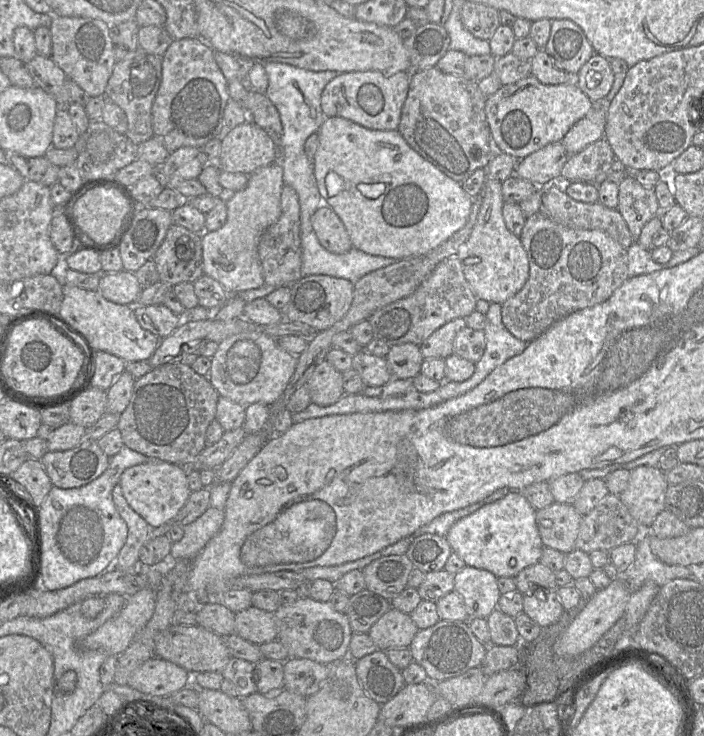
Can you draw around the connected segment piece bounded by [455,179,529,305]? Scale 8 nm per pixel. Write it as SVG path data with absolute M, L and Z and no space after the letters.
M486 179L479 198L480 210L476 223L455 257L460 260L464 276L476 297L502 305L525 285L529 277L529 260L519 236L506 227L502 214L504 200L501 183Z

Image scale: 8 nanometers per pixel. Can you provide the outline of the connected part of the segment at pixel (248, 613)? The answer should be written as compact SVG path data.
M250 606L235 613L235 633L257 645L277 639L274 613Z

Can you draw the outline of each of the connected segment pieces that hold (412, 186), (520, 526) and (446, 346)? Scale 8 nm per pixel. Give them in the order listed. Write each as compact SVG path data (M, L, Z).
M326 117L318 132L319 146L313 158L314 174L322 202L329 206L342 220L354 248L375 256L402 260L424 255L447 241L461 230L470 216L474 199L458 183L446 176L438 168L418 154L403 138L398 130L372 130L342 117Z
M510 490L504 498L458 520L446 539L467 566L487 570L497 578L515 578L524 568L540 562L544 545L536 524L536 511L519 491Z
M456 318L433 332L419 345L424 359L445 359L453 354L453 344L458 332L465 328L466 318Z

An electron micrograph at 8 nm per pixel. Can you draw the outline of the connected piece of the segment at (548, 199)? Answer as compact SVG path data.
M558 181L542 189L541 212L554 222L575 230L602 230L622 247L628 249L634 242L631 232L617 209L611 209L600 202L584 203L572 199L564 190L564 183Z

